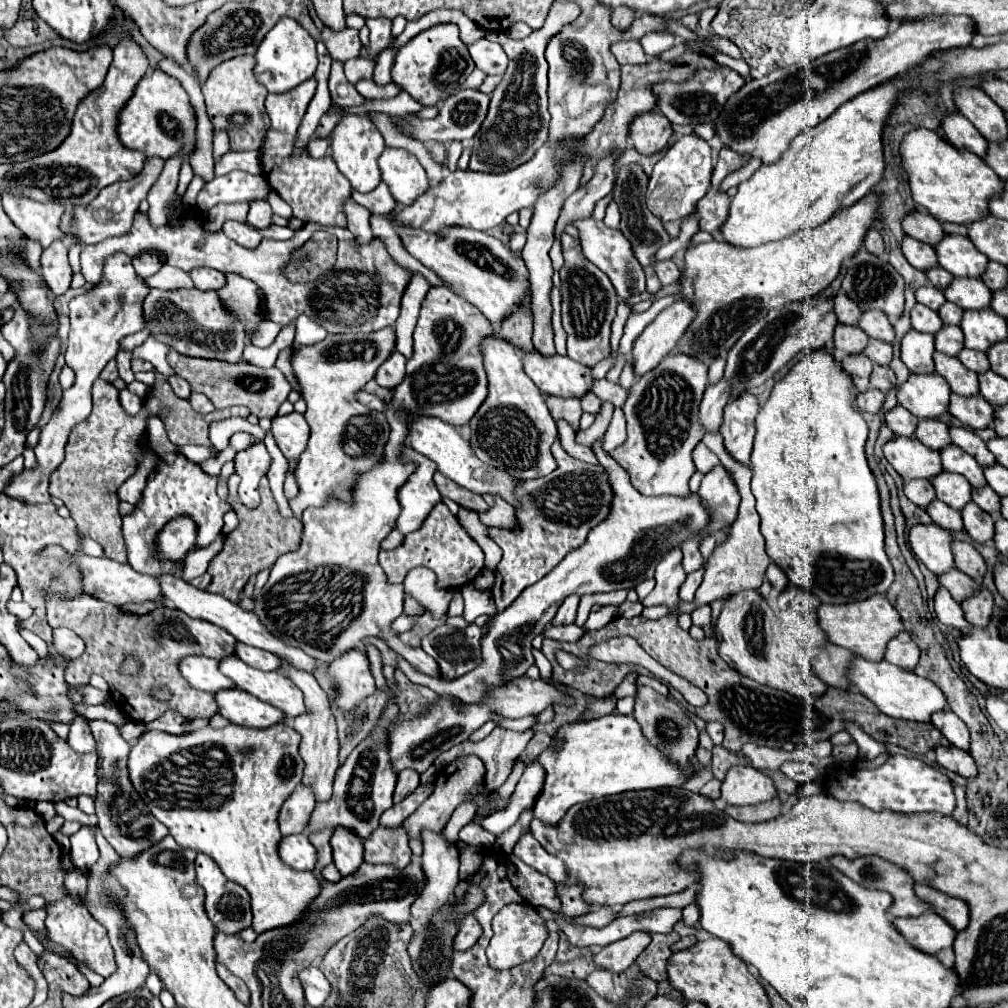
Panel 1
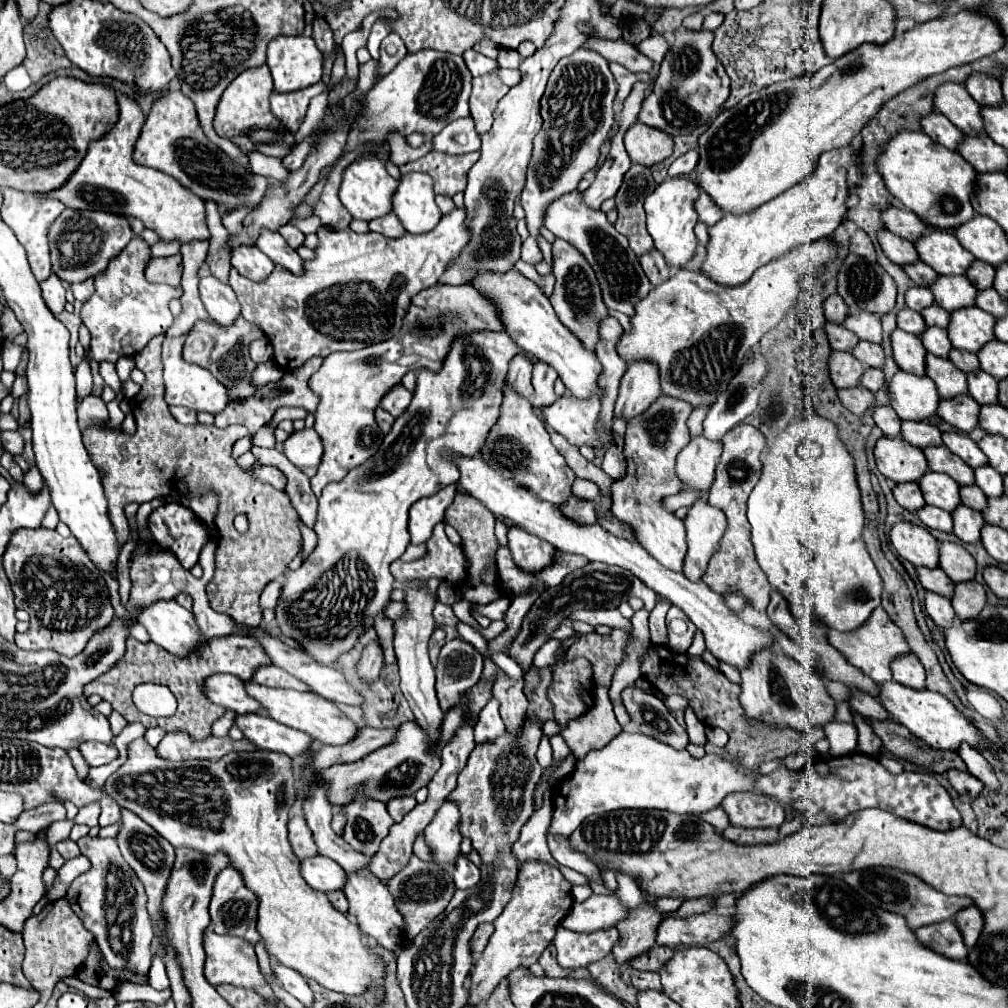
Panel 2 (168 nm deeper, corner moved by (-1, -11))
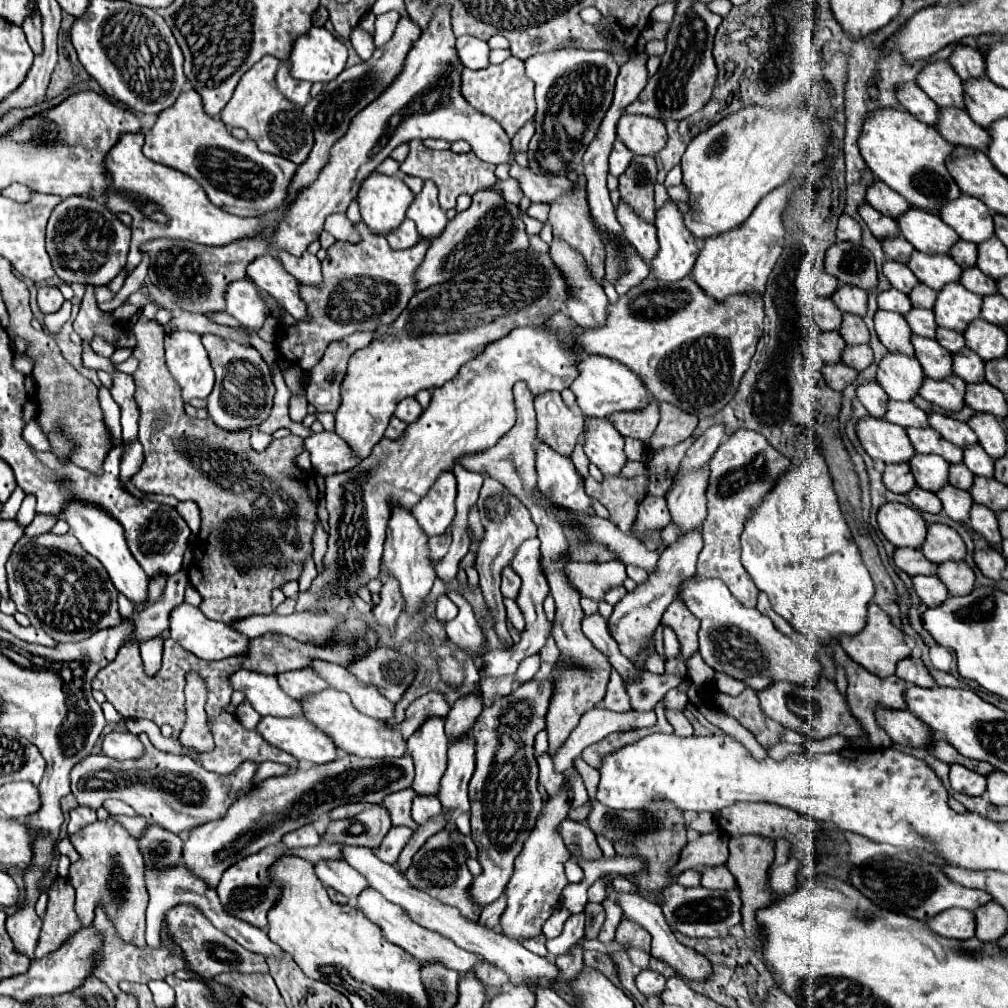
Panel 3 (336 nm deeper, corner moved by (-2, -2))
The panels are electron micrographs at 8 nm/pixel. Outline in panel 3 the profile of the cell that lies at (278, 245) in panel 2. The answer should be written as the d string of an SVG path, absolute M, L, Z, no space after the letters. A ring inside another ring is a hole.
M304 252L300 258L290 256L290 254L280 254L280 262L286 268L286 272L292 274L300 284L304 284L304 286L320 286L322 284L320 260L314 254Z

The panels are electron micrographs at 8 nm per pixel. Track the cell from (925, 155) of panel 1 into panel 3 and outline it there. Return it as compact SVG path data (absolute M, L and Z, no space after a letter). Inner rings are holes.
M876 108L868 112L858 138L858 148L868 168L916 208L938 214L942 204L960 196L960 188L950 178L944 164L954 146L946 142L934 126L920 122L906 110Z

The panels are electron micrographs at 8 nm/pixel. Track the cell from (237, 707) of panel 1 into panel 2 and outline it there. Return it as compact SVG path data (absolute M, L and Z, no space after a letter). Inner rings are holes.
M257 713L237 715L235 725L257 749L285 753L291 759L303 755L313 741L307 733L287 727L283 723L277 723L267 715L257 715Z

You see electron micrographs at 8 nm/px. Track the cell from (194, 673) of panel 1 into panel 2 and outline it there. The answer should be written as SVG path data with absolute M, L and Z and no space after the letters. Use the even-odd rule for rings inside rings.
M209 675L207 681L203 681L203 693L207 693L207 699L215 705L221 705L225 709L231 709L235 713L259 713L261 705L247 695L243 681L235 675Z

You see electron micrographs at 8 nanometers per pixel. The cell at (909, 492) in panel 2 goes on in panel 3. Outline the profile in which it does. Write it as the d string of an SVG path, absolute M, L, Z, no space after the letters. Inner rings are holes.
M906 462L904 464L888 464L882 474L882 480L884 480L884 486L896 494L908 494L916 486L910 466Z

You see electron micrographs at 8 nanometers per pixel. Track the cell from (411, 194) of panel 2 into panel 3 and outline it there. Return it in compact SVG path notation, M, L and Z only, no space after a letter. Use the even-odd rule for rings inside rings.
M424 182L422 192L414 198L412 206L408 208L408 218L414 220L422 238L434 240L444 232L448 218L438 204L438 188L434 186L434 182Z

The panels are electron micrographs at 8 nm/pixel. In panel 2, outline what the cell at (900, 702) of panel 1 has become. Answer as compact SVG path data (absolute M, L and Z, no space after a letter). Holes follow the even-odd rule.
M887 681L887 683L879 685L877 699L897 723L905 725L915 737L923 739L927 745L931 745L935 749L955 751L961 741L967 741L971 747L977 749L977 743L981 741L979 731L975 727L971 727L971 723L963 715L959 715L959 711L953 707L953 703L947 697L943 697L935 691L911 689L901 683Z

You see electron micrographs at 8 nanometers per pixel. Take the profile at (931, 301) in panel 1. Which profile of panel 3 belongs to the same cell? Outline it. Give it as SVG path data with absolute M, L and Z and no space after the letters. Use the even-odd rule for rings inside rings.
M886 260L882 264L882 274L888 278L888 282L894 288L898 288L904 294L908 294L908 290L912 290L912 286L916 284L916 276L906 268L906 264L898 264L898 262Z

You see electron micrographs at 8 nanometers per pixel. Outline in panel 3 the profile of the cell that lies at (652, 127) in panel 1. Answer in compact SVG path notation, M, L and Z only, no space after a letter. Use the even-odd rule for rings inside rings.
M622 114L618 122L618 138L634 154L654 156L664 148L668 134L666 134L664 122L658 118Z

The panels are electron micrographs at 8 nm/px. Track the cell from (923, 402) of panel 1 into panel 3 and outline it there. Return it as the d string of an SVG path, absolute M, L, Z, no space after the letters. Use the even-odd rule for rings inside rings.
M888 352L878 362L876 382L892 400L912 400L924 380L922 366L916 358Z

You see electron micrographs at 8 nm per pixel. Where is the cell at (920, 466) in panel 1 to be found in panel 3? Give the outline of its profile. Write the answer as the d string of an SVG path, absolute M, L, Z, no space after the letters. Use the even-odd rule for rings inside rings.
M860 418L856 424L856 436L870 458L878 458L886 464L908 462L914 456L906 430L884 418Z

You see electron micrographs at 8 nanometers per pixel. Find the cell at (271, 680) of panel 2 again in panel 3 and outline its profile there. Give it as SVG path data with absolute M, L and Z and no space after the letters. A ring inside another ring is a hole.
M312 668L284 672L284 674L278 674L276 678L278 678L282 690L296 700L306 698L308 694L318 694L320 690L328 688L328 682L324 682Z

